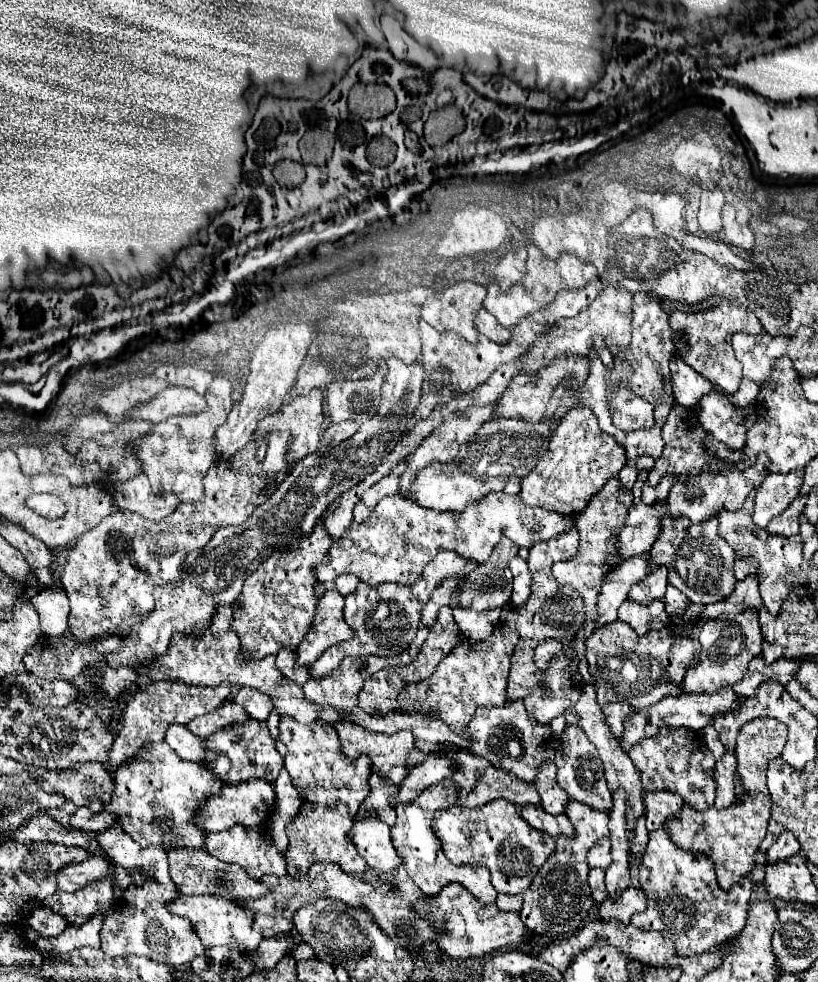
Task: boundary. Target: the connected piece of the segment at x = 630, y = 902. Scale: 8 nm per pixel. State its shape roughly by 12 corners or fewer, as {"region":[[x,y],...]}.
{"region":[[628,887],[616,903],[600,903],[602,921],[628,925],[646,909],[644,891]]}

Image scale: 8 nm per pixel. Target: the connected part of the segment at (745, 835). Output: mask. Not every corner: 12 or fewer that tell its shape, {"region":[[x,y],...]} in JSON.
{"region":[[760,717],[740,727],[746,795],[728,809],[684,803],[666,821],[677,847],[714,861],[728,891],[766,837],[766,767],[787,727]]}

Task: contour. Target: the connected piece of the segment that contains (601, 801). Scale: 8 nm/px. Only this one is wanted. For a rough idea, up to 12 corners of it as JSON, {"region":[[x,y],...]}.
{"region":[[578,725],[556,737],[558,783],[580,803],[610,809],[596,747]]}

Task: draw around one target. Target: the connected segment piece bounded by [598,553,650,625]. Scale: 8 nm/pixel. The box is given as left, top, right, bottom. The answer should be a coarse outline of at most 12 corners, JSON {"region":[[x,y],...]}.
{"region":[[648,553],[626,559],[602,583],[600,625],[616,621],[634,583],[650,573]]}

